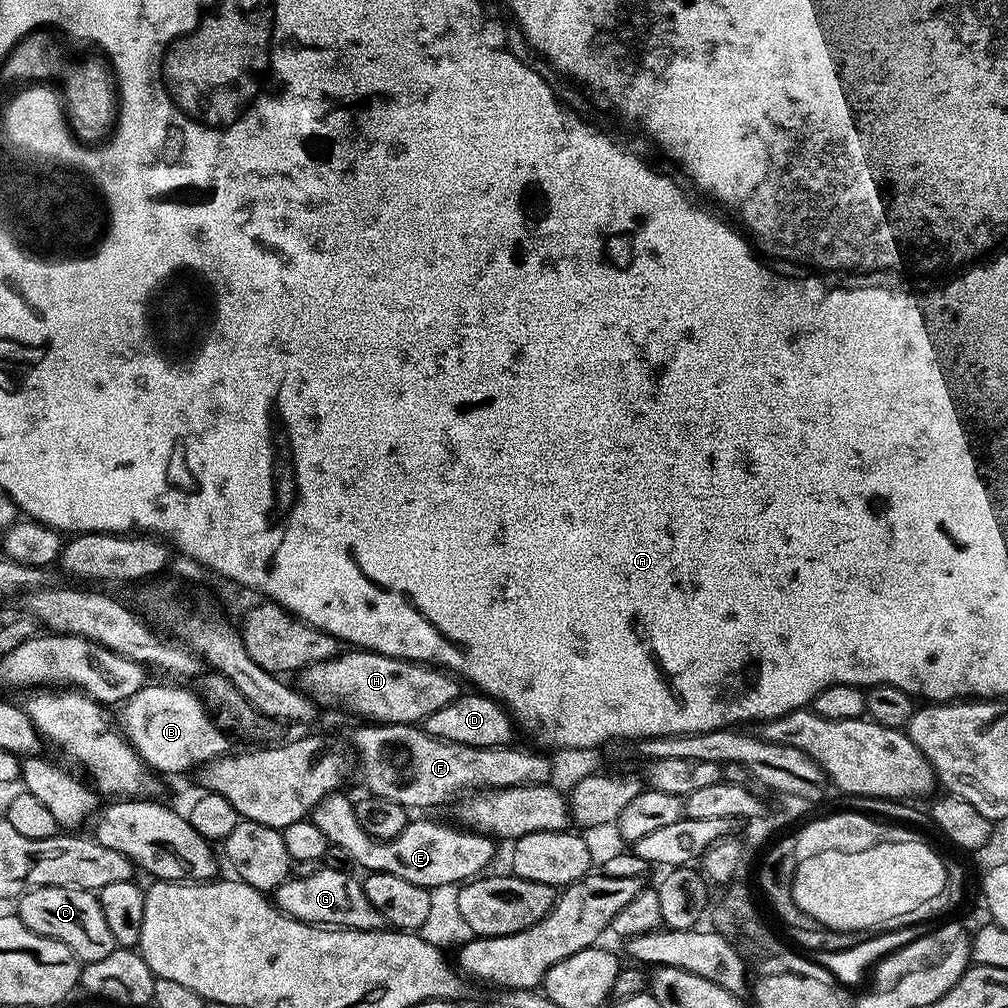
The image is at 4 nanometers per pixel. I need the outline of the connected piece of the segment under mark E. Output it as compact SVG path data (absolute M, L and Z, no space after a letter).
M337 790L324 797L310 813L313 824L326 834L333 849L341 848L365 873L381 872L398 874L414 886L437 890L443 884L459 885L479 877L492 860L496 848L493 837L479 832L465 830L463 827L451 828L448 824L439 824L436 820L409 819L408 824L393 840L375 840L358 822L353 801Z

